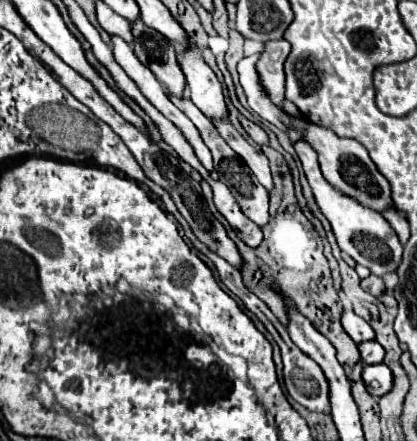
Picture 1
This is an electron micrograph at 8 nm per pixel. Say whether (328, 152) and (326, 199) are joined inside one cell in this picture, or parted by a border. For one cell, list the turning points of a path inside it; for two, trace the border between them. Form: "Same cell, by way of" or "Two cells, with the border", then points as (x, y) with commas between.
Two cells, with the border (310, 145), (315, 148), (321, 173), (327, 180), (327, 183), (330, 183), (337, 191), (343, 192), (346, 195)

